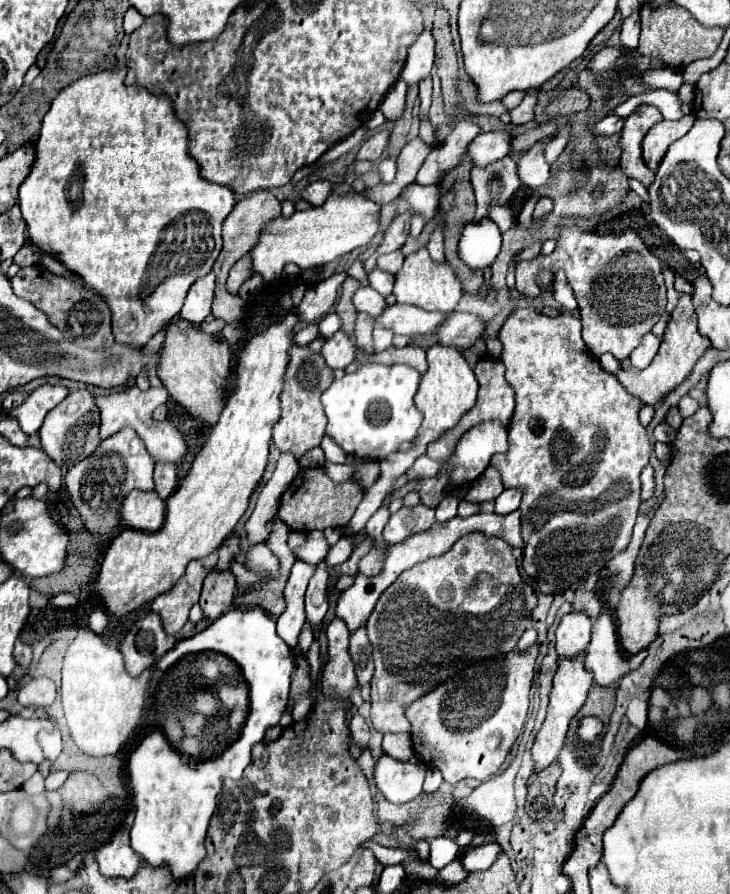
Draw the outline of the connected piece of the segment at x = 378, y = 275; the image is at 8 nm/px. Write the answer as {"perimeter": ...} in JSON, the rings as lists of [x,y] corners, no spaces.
{"perimeter":[[[375,268],[375,270],[369,272],[369,286],[373,290],[381,292],[383,296],[389,296],[391,288],[393,288],[393,274],[387,274],[387,272]]]}

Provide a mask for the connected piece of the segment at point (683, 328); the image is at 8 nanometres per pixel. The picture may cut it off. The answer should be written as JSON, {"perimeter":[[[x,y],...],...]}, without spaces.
{"perimeter":[[[681,294],[679,296],[679,302],[675,306],[675,310],[671,312],[671,318],[669,318],[669,324],[667,324],[667,330],[663,334],[663,340],[661,340],[661,346],[659,346],[659,352],[657,356],[653,358],[653,362],[643,370],[643,372],[625,372],[621,370],[617,374],[617,378],[625,384],[625,388],[641,398],[641,402],[645,404],[657,404],[659,400],[663,400],[677,384],[681,384],[693,370],[695,362],[703,356],[703,352],[709,348],[709,338],[701,336],[699,330],[697,330],[697,314],[695,314],[695,308],[691,304],[691,296],[689,294]]]}

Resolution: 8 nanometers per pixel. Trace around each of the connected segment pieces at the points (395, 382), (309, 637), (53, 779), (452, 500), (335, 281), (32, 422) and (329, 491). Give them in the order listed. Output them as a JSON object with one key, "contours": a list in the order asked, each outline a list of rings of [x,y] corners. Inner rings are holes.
{"contours":[[[[365,364],[353,374],[335,380],[321,396],[327,416],[327,436],[349,456],[359,460],[383,460],[399,450],[401,442],[413,440],[421,426],[421,412],[413,404],[421,374],[409,366]]],[[[305,624],[303,630],[301,630],[301,634],[299,634],[299,648],[301,648],[301,652],[307,652],[309,646],[313,644],[313,640],[315,640],[315,636],[313,636],[309,624]]],[[[67,771],[50,773],[45,779],[45,788],[47,790],[56,790],[65,782],[69,774]]],[[[449,494],[441,500],[441,504],[437,506],[437,522],[445,522],[445,520],[451,520],[455,518],[457,514],[457,504],[459,504],[459,498]]],[[[343,272],[341,274],[333,274],[331,278],[327,278],[327,280],[319,282],[317,286],[309,288],[305,292],[301,304],[299,304],[301,322],[313,322],[313,320],[319,320],[321,316],[325,316],[331,310],[335,298],[337,298],[337,294],[335,294],[337,292],[337,286],[345,278],[347,276],[343,276]]],[[[43,384],[29,394],[29,398],[17,408],[17,420],[25,434],[37,434],[43,424],[43,418],[49,410],[53,410],[59,402],[67,398],[69,390],[65,386]]],[[[317,466],[313,470],[303,470],[287,488],[287,492],[281,496],[281,508],[279,516],[291,530],[299,532],[311,532],[311,530],[325,530],[325,528],[345,528],[355,514],[357,504],[363,498],[363,488],[347,480],[343,484],[335,484],[327,472]]]]}

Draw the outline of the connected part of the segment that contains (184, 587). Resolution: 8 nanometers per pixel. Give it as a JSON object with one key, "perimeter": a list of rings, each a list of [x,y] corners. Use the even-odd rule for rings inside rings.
{"perimeter":[[[217,550],[205,558],[189,562],[179,582],[169,592],[163,592],[153,600],[151,610],[161,616],[167,634],[177,634],[187,622],[191,606],[199,600],[203,578],[213,570],[213,562],[217,562]]]}

